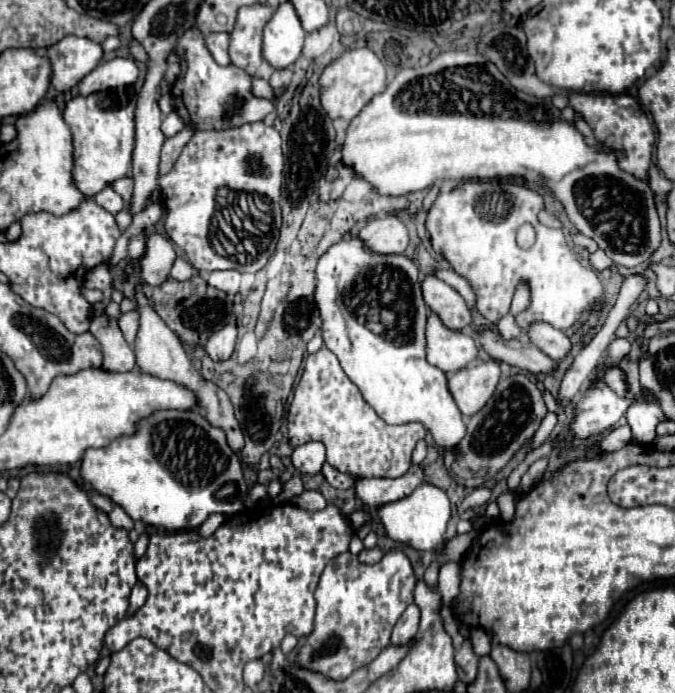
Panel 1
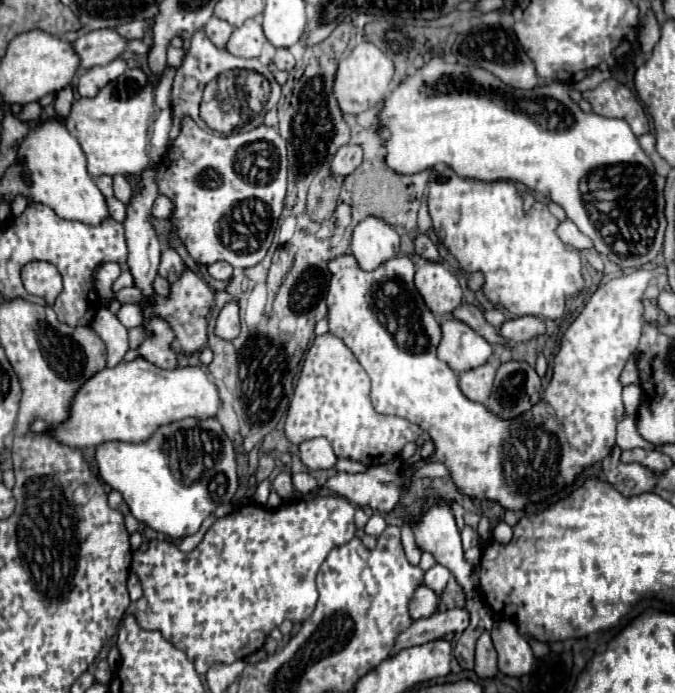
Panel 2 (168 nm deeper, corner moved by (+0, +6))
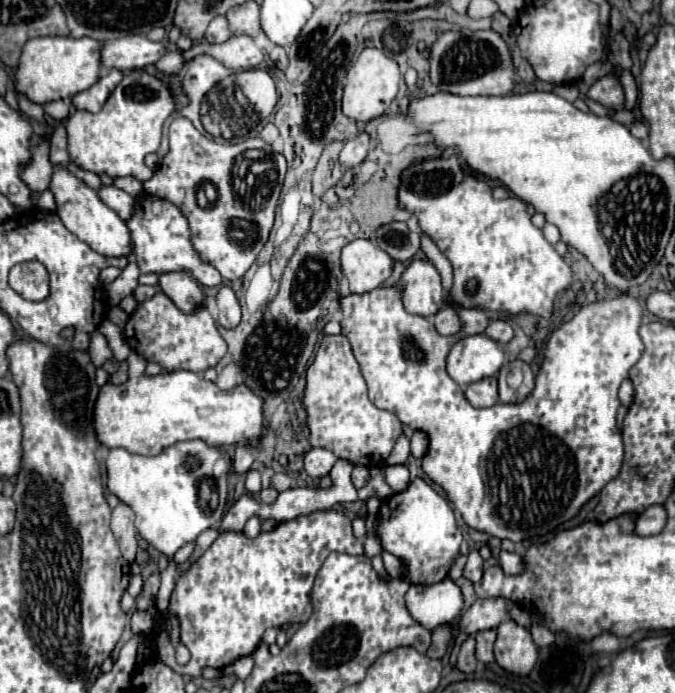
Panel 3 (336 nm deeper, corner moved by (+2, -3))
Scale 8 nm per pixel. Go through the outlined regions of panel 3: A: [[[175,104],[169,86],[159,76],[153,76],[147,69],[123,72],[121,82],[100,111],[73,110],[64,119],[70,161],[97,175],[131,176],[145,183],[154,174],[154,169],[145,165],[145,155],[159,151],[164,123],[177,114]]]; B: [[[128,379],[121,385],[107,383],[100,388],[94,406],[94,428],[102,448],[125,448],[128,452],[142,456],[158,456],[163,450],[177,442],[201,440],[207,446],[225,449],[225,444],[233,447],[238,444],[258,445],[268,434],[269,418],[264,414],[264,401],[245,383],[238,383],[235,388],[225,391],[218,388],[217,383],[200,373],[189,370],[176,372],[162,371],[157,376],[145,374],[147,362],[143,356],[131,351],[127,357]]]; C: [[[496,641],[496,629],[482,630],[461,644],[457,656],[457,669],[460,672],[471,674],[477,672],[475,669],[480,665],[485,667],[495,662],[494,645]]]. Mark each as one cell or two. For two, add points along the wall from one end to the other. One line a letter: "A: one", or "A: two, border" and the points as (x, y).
A: one
B: one
C: two, border (474, 635), (475, 657), (479, 665)

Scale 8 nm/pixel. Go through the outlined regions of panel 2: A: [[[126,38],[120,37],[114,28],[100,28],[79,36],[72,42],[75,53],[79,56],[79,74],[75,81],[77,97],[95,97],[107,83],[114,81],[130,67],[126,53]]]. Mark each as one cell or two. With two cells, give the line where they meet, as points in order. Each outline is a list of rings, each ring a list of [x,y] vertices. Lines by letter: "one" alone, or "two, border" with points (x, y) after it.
A: two, border (122, 56), (119, 55), (105, 64), (86, 67), (79, 71)

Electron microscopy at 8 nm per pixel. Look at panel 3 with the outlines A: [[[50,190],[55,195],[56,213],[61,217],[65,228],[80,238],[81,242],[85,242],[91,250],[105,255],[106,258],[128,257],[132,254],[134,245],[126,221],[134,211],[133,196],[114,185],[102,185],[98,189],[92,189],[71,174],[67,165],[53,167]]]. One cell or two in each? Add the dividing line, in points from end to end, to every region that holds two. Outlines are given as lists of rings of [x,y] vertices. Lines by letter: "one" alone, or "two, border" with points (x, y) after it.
A: two, border (96, 189), (97, 196), (125, 221)

